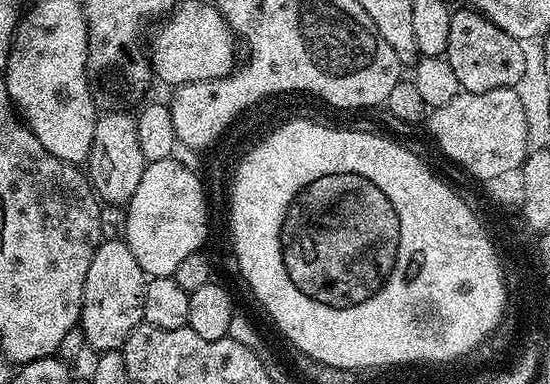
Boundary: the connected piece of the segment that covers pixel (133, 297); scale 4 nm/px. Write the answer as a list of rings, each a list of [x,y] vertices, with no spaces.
[[[117,238],[102,241],[95,256],[91,260],[91,268],[87,268],[87,280],[83,284],[83,304],[81,305],[80,327],[85,334],[85,345],[90,351],[121,350],[127,336],[139,325],[142,325],[145,313],[143,312],[143,296],[147,275],[143,268],[139,268],[139,260],[131,256],[131,248],[124,240]]]

